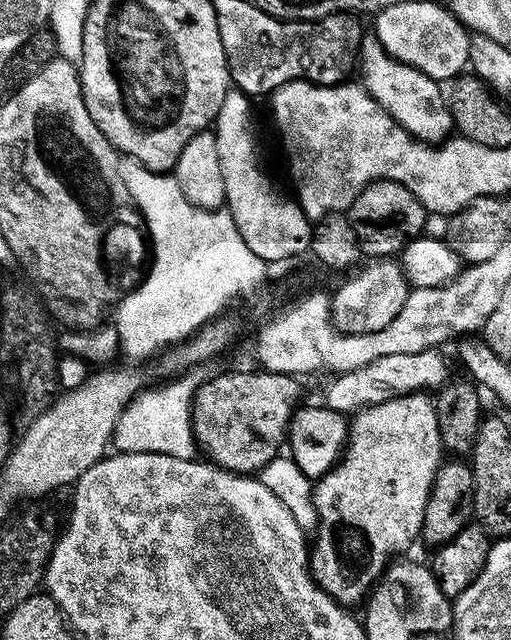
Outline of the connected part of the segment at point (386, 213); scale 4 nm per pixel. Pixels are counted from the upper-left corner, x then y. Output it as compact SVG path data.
M382 178L378 182L367 184L367 188L363 188L359 196L355 196L347 213L351 228L355 228L357 241L368 253L370 250L373 256L396 255L407 243L422 237L424 230L421 229L425 226L425 218L427 219L423 204L419 204L419 200L415 200L415 196L411 196L411 192L403 188L403 184Z

